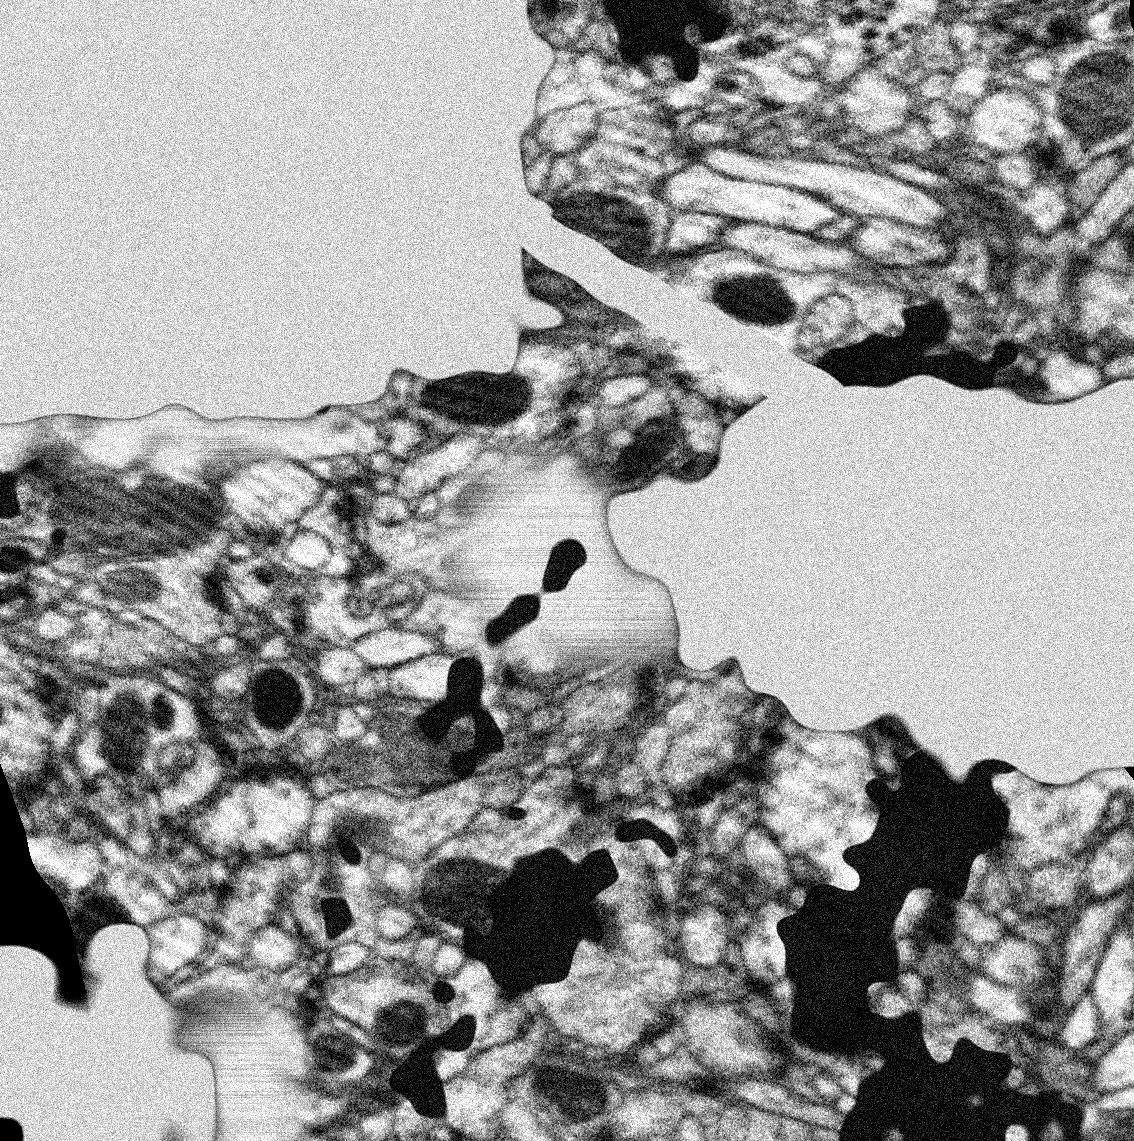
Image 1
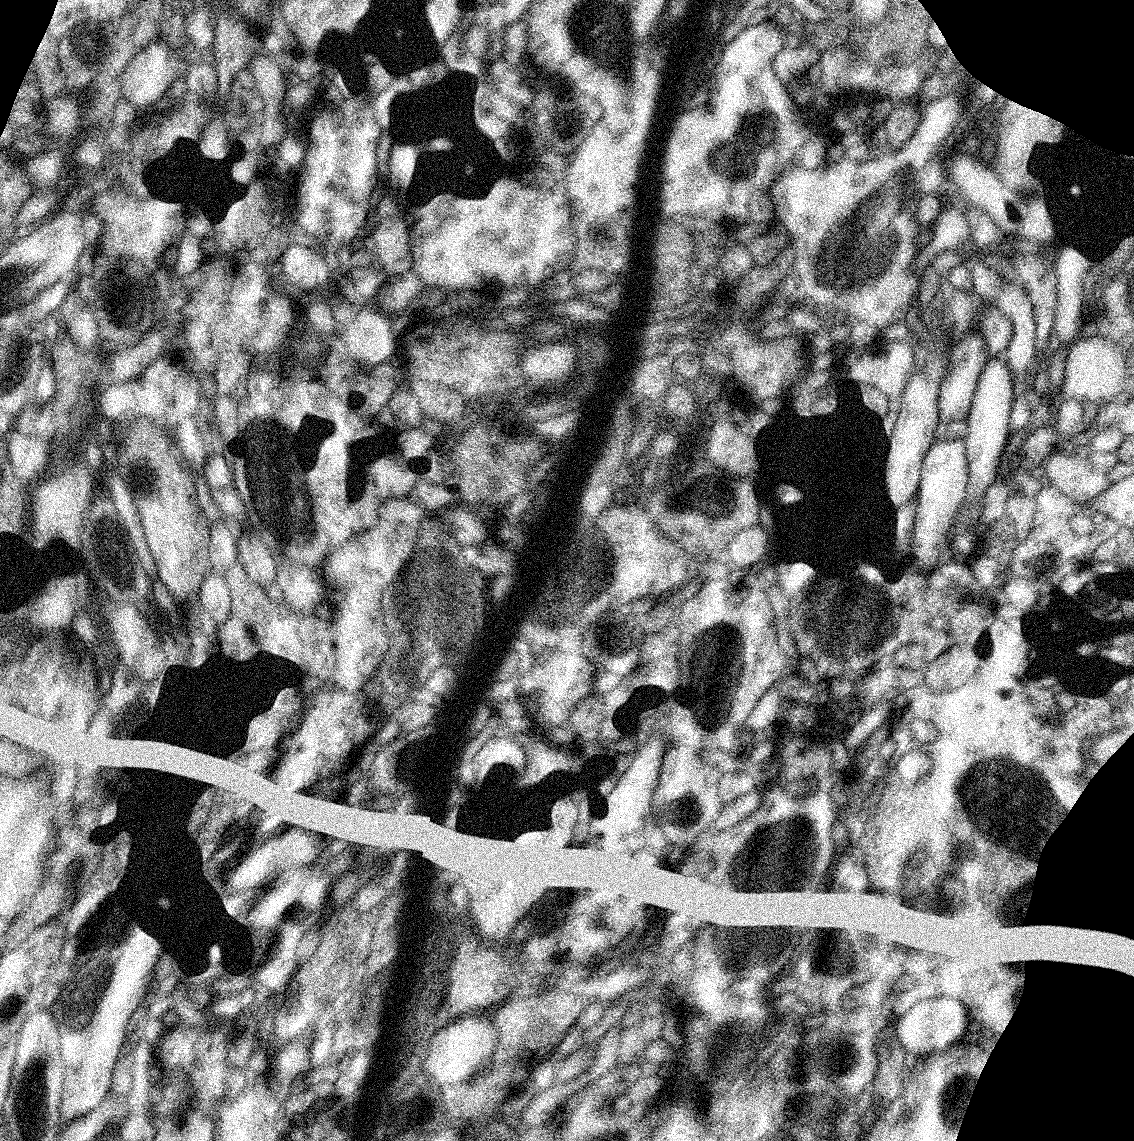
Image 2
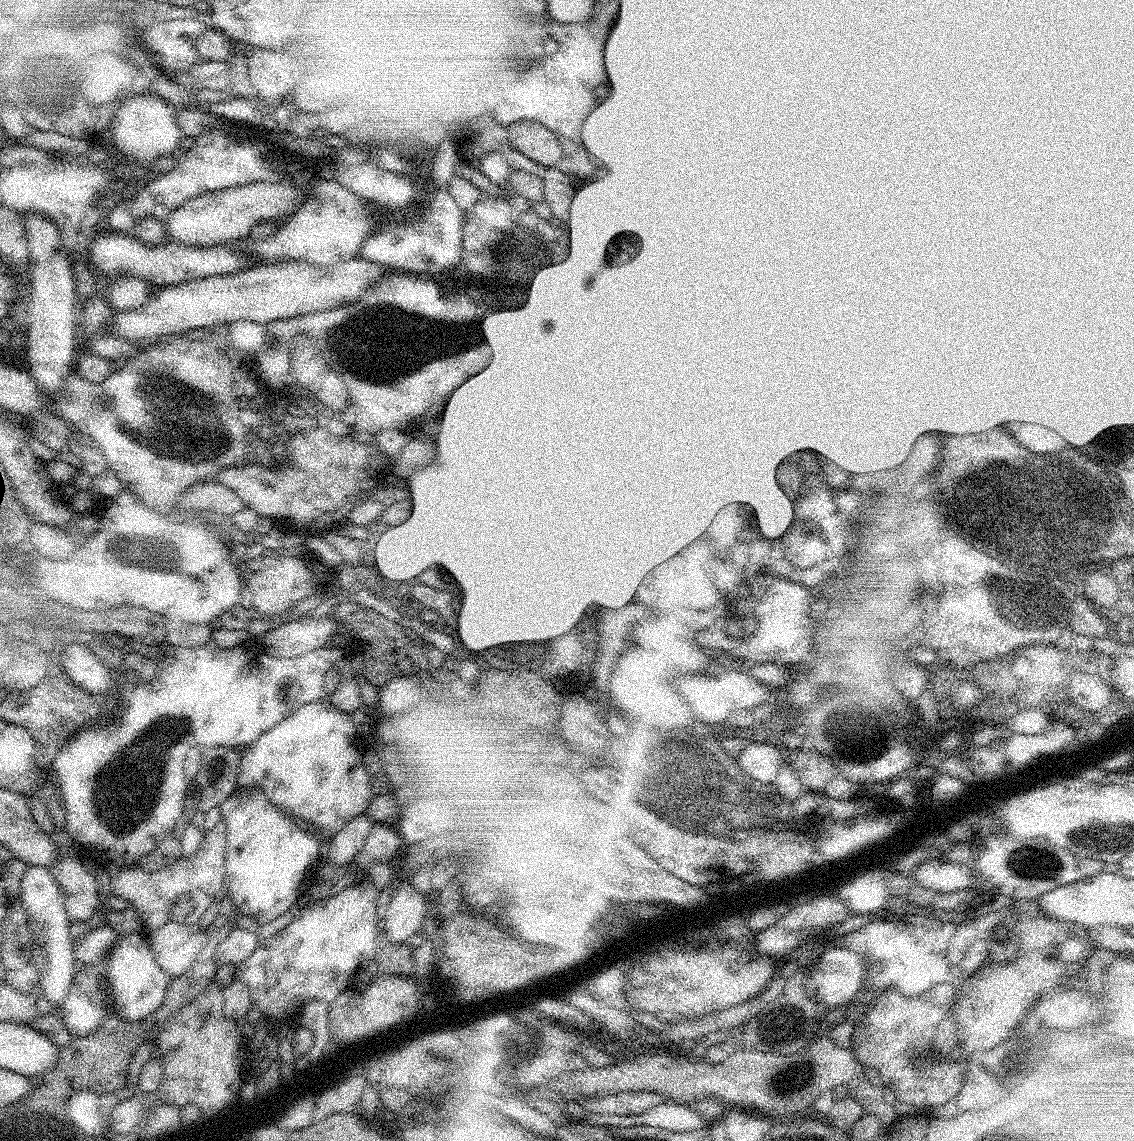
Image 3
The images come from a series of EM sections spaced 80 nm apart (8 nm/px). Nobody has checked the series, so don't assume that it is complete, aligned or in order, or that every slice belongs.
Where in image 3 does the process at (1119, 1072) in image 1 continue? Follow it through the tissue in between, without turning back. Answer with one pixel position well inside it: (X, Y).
(23, 1050)

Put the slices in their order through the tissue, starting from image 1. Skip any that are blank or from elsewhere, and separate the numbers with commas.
1, 2, 3

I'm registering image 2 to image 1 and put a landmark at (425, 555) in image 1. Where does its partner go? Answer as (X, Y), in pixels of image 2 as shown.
(548, 657)

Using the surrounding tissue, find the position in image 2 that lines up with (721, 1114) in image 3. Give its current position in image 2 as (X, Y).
(37, 435)

